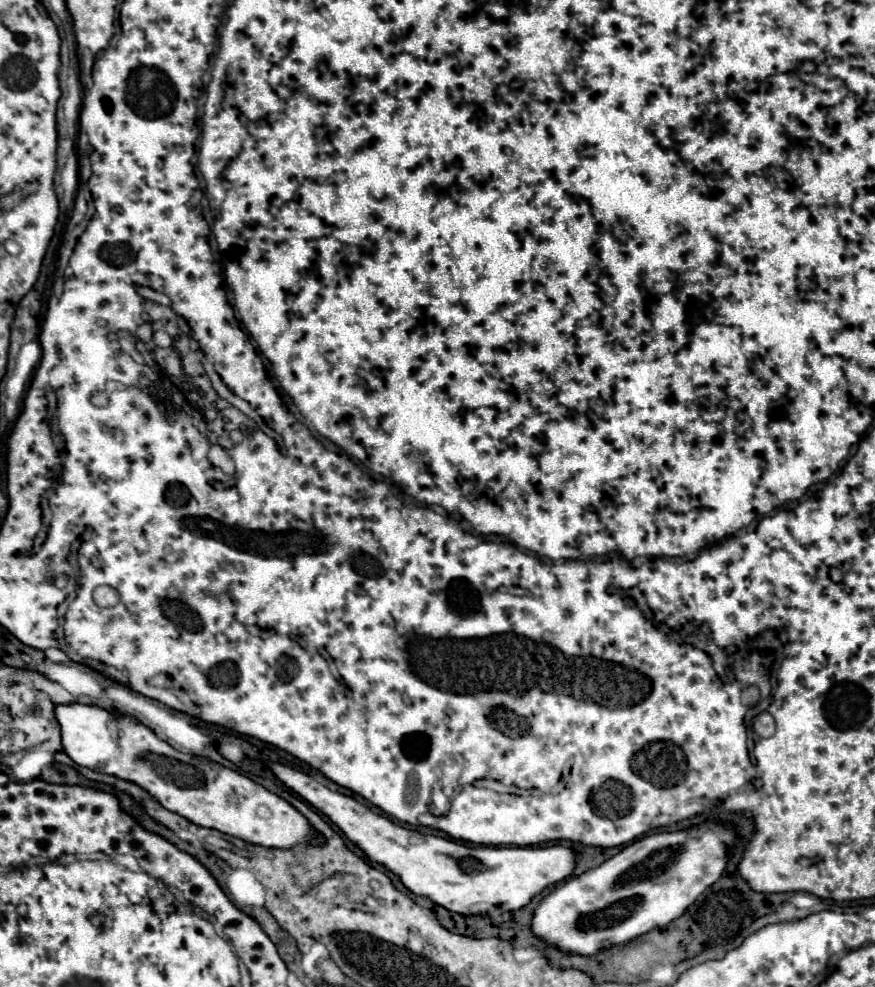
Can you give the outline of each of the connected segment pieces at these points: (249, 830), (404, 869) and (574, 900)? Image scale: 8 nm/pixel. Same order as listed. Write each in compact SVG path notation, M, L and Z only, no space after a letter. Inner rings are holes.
M84 703L56 705L54 713L62 729L62 747L76 765L136 783L168 811L248 843L278 849L308 845L312 829L288 801L216 761L176 751L134 717Z
M266 763L266 767L312 807L322 811L340 831L358 847L362 853L384 865L388 871L400 877L402 885L418 895L446 907L448 911L470 915L474 905L488 903L498 905L504 911L522 909L538 895L544 887L564 881L574 871L574 851L562 845L550 847L482 847L482 845L462 845L452 839L424 835L414 829L406 829L392 819L374 813L370 807L358 803L352 797L344 797L338 791L330 791L322 783L310 779L306 773L280 763ZM466 859L474 859L478 865L468 867Z
M710 821L686 831L656 833L638 839L602 865L556 885L534 909L530 929L546 947L568 955L596 955L602 949L622 945L656 927L664 927L678 919L722 875L728 861L728 847L734 845L734 841L736 835L732 825L714 825Z

